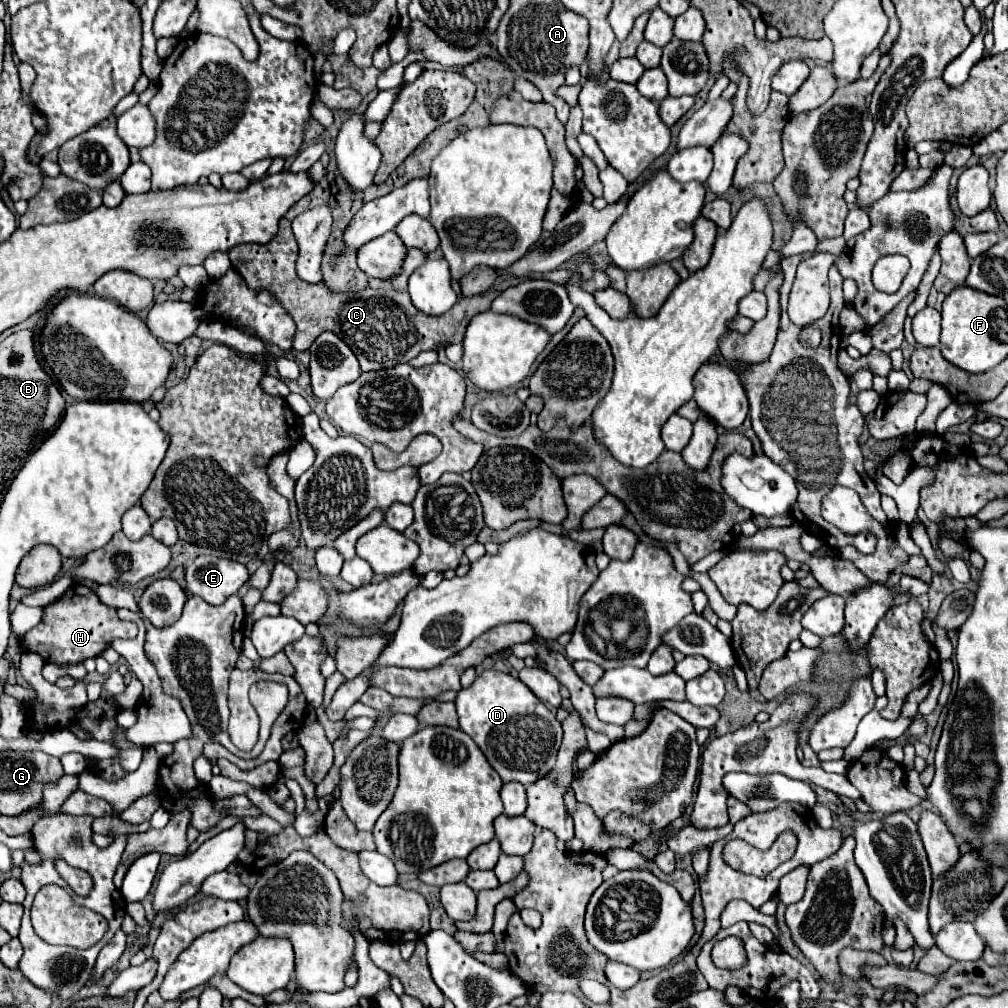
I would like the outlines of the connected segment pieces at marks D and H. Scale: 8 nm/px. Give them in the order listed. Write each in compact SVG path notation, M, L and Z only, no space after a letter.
M485 670L469 688L457 694L455 706L461 730L475 740L503 782L515 780L529 786L553 770L563 738L561 722L519 678Z
M75 584L57 602L45 606L43 620L19 640L19 652L35 652L41 654L43 660L55 664L79 664L97 658L117 636L133 636L135 632L137 628L133 622L121 622L117 612L101 604L93 590Z

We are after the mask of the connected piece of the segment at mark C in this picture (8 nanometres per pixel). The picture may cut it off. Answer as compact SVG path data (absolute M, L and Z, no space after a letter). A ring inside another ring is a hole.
M281 218L279 232L265 246L257 244L233 246L233 250L229 250L229 258L233 268L243 276L243 280L251 290L269 290L269 294L273 294L291 314L297 326L297 332L293 336L295 350L309 350L313 340L323 330L333 330L355 352L363 372L393 368L397 364L413 360L413 356L417 356L423 350L433 350L443 344L459 344L463 340L469 320L475 314L489 310L491 300L501 290L521 282L519 278L507 278L491 294L471 298L461 296L453 306L453 310L447 310L437 318L421 314L407 294L399 294L389 288L365 288L361 292L333 294L325 288L323 282L307 284L297 278L295 274L297 242L291 232L291 222L285 218Z

